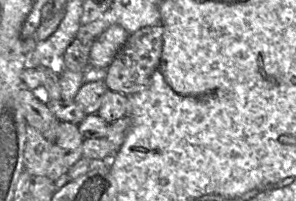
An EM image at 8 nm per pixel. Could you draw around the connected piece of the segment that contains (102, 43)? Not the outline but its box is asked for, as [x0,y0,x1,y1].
[89,25,129,69]

